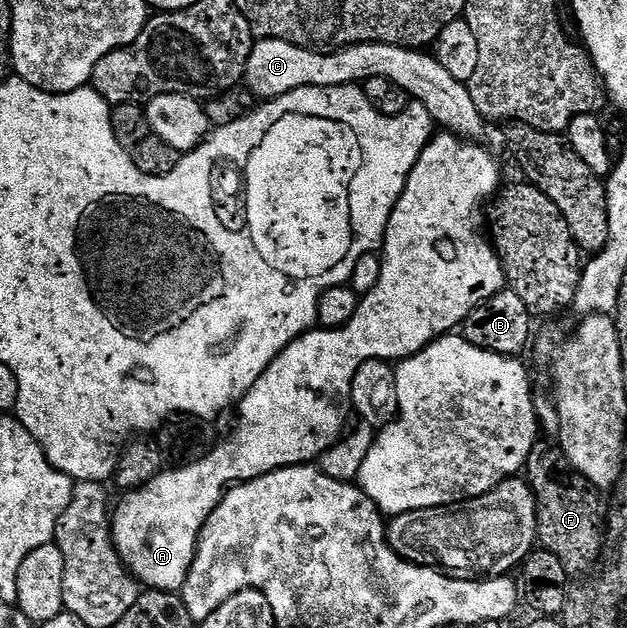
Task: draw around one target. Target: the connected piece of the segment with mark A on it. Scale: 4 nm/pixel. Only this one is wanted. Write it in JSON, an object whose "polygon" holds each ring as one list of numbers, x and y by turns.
{"polygon":[[448,132,434,133,426,146,422,148,415,168,411,168,411,176,407,180,407,184,403,188,403,192,391,212,391,220,385,229,383,253,380,255,381,271,379,272,379,284,375,284,375,288,371,288,371,292,362,298,348,284,336,286,335,288,327,288,327,292,323,292,323,296,319,296,317,326,320,328,314,328,308,334,301,334,294,342,287,344,287,348,283,348,283,352,279,352,279,356,275,356,273,363,265,369,263,376,259,376,259,380,255,380,255,384,245,393,244,398,241,399,236,407,236,410,238,409,237,427,233,430,233,438,227,439,226,442,225,439,218,441,213,451,210,454,204,454,198,462,186,461,184,464,181,464,185,466,179,467,178,470,172,470,172,468,162,470,161,474,151,479,147,485,140,486,138,490,128,491,122,497,125,499,118,506,116,503,115,509,111,514,113,543,117,545,117,551,119,552,119,556,125,561,125,567,137,579,138,583,155,590,180,591,182,584,187,580,187,572,193,563,193,557,197,551,197,538,201,534,203,524,211,516,213,509,221,503,221,499,225,497,226,490,236,483,250,482,259,476,270,474,276,470,282,470,288,466,304,466,316,463,320,459,321,454,327,452,327,448,334,446,343,437,347,430,345,417,350,417,351,414,351,403,349,400,351,396,351,384,353,383,355,372,364,362,378,358,384,362,392,363,394,360,410,358,411,355,419,353,429,343,436,342,438,338,444,338,446,334,456,331,476,306,480,306,486,298,494,298,497,293,506,289,505,273,501,267,500,260,497,258,497,251,493,249,483,233,483,207,496,195,499,187,502,185,502,182,500,182,501,166,493,159,491,151,484,150,481,144,478,144,476,141,459,138,455,134]]}

